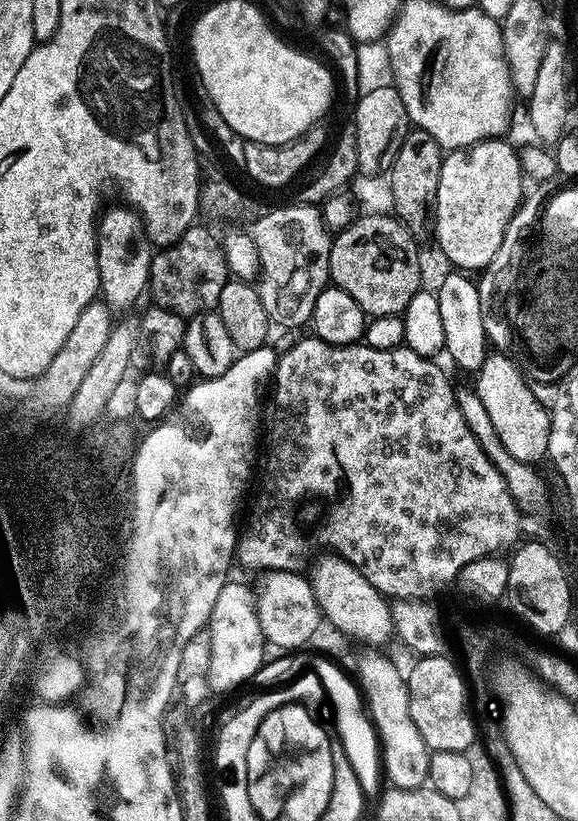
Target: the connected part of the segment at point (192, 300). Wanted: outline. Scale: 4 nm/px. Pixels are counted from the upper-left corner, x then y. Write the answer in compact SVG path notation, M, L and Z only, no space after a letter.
M193 226L174 244L161 247L153 255L148 292L154 303L165 313L191 318L200 313L211 313L222 294L222 286L230 279L227 258L221 241L207 232L207 227Z

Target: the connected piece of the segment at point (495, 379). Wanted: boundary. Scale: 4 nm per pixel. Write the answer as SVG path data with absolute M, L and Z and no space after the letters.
M489 354L480 371L475 373L474 391L478 398L482 398L482 406L486 406L486 414L490 414L490 422L494 425L494 434L498 434L504 449L518 458L518 462L536 466L540 459L543 461L548 455L550 418L542 402L534 398L532 384L522 382L514 368L513 364L508 364L497 354Z

